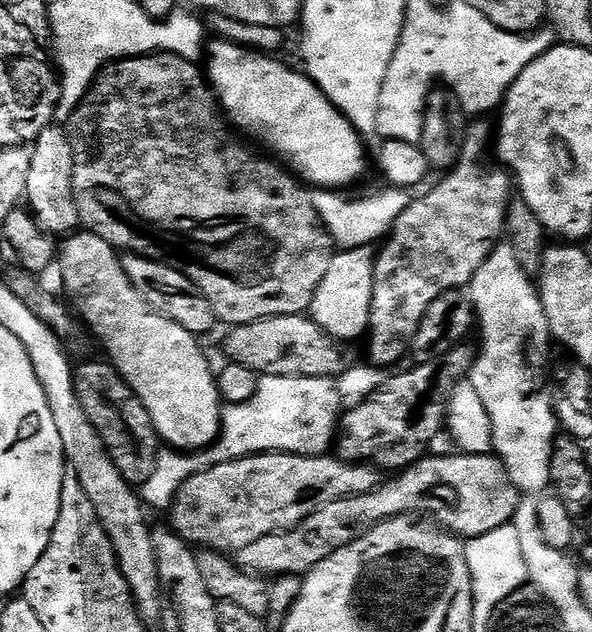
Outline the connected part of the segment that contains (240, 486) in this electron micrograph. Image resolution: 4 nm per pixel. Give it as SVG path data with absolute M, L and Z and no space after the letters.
M262 452L255 456L242 456L239 460L223 460L220 464L214 464L211 468L205 468L203 472L194 474L183 484L178 490L178 494L174 498L170 515L170 527L188 541L189 544L200 550L211 550L213 552L223 552L225 554L235 554L242 550L242 546L250 546L250 542L258 542L258 538L266 538L275 532L285 532L294 526L298 526L310 514L314 514L314 510L318 510L322 506L326 506L335 500L341 500L347 496L357 496L358 494L370 494L376 491L382 483L381 469L373 466L368 462L349 462L341 460L332 454L322 456L296 456L293 452Z

